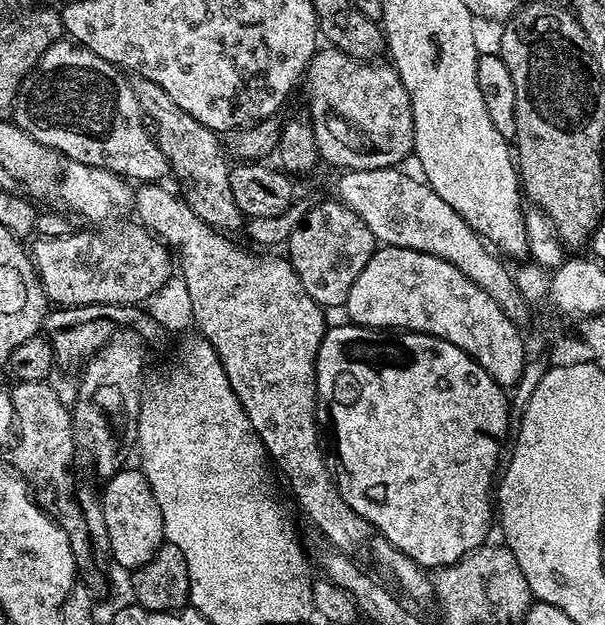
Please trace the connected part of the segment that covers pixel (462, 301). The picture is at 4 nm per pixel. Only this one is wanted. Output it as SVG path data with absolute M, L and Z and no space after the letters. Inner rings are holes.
M389 245L378 248L371 255L367 267L363 267L363 271L359 271L359 279L355 279L355 283L351 283L351 291L347 295L343 309L344 312L349 312L348 320L354 325L364 325L370 329L380 329L382 331L429 333L432 337L442 337L447 343L455 343L455 347L459 347L471 359L478 361L483 367L483 371L487 371L487 375L491 375L491 379L495 379L495 383L499 386L516 386L520 376L523 375L525 365L524 336L518 324L509 319L497 305L496 301L489 298L475 282L461 274L449 261L445 261L443 258L436 257L433 254L420 253L419 250L400 249L398 246Z

